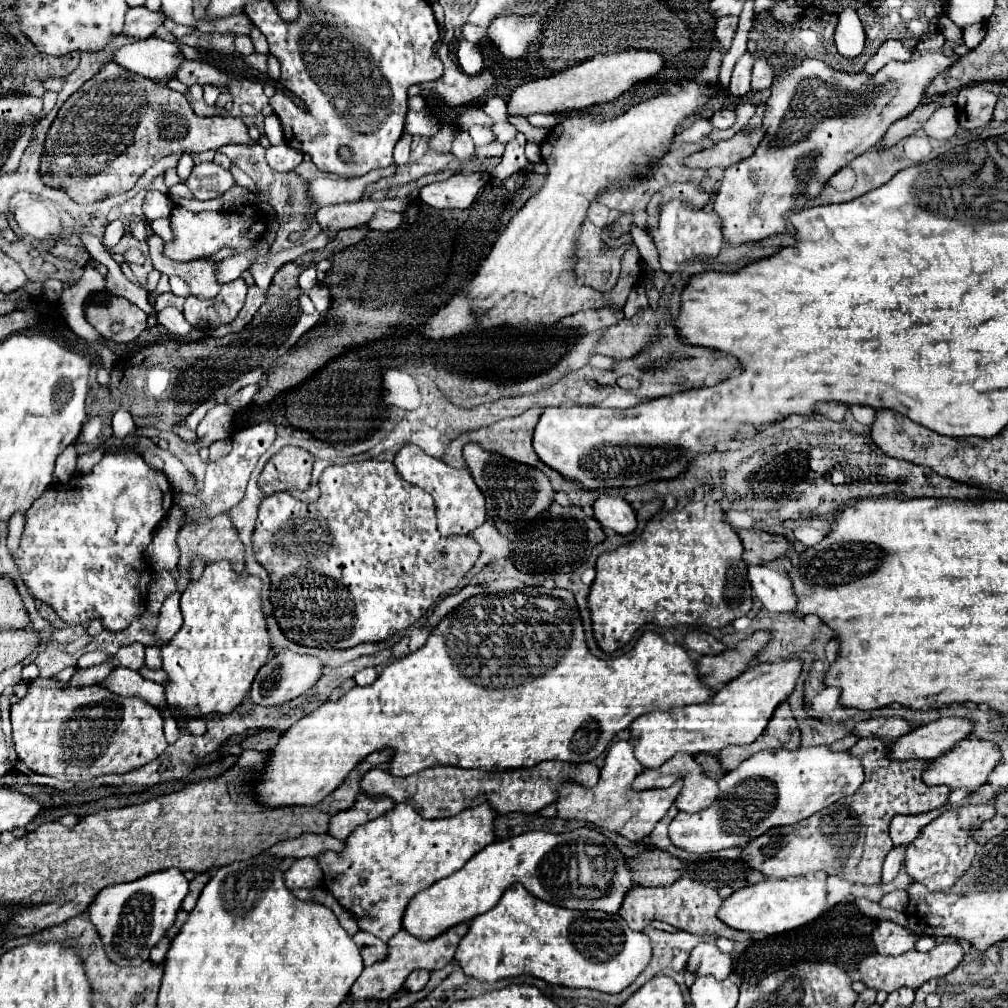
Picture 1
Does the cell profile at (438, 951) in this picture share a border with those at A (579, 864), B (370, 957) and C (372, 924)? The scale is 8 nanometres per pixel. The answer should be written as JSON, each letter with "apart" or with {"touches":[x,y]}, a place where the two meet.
{"A":{"touches":[433,936]},"B":{"touches":[379,960]},"C":{"touches":[395,934]}}

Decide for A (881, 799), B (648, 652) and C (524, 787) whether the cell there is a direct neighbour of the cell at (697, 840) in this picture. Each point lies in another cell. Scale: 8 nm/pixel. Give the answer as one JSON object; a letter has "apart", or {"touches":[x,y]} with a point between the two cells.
{"A":{"touches":[824,807]},"B":"apart","C":"apart"}

